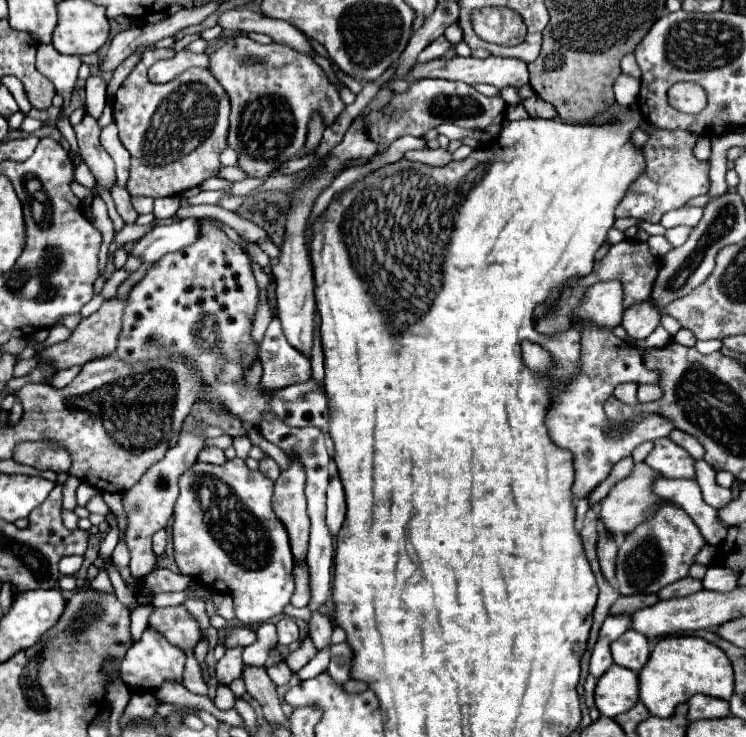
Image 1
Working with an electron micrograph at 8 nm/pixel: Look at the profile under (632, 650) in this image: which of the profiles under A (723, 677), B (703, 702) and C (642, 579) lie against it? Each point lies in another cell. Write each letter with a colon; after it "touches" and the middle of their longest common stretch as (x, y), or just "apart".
A: touches (647, 660)
B: apart
C: apart

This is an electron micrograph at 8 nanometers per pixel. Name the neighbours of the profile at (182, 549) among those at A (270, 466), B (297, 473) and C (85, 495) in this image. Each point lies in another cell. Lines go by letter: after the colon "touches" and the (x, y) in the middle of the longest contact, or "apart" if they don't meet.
A: touches (265, 475)
B: touches (282, 523)
C: apart

